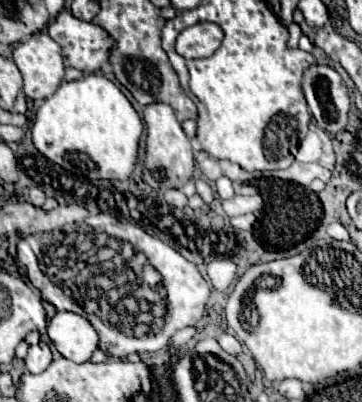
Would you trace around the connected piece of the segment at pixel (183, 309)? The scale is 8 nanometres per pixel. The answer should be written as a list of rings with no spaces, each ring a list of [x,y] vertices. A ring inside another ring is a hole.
[[[104,215],[104,221],[102,225],[98,223],[100,231],[104,231],[106,235],[112,235],[116,239],[124,239],[128,243],[132,243],[138,251],[146,251],[146,257],[150,261],[150,265],[162,275],[162,285],[166,289],[166,299],[170,299],[170,323],[168,323],[168,311],[166,311],[166,321],[164,321],[164,327],[162,327],[162,347],[166,345],[168,337],[172,337],[176,331],[184,329],[184,327],[190,327],[190,325],[196,325],[204,313],[206,313],[206,301],[210,297],[210,287],[208,283],[204,281],[202,273],[196,269],[196,265],[192,265],[188,259],[184,259],[178,251],[174,251],[170,245],[166,245],[164,241],[160,241],[158,237],[152,237],[148,235],[142,227],[136,227],[124,219],[116,219],[116,217],[110,217],[110,215]]]

